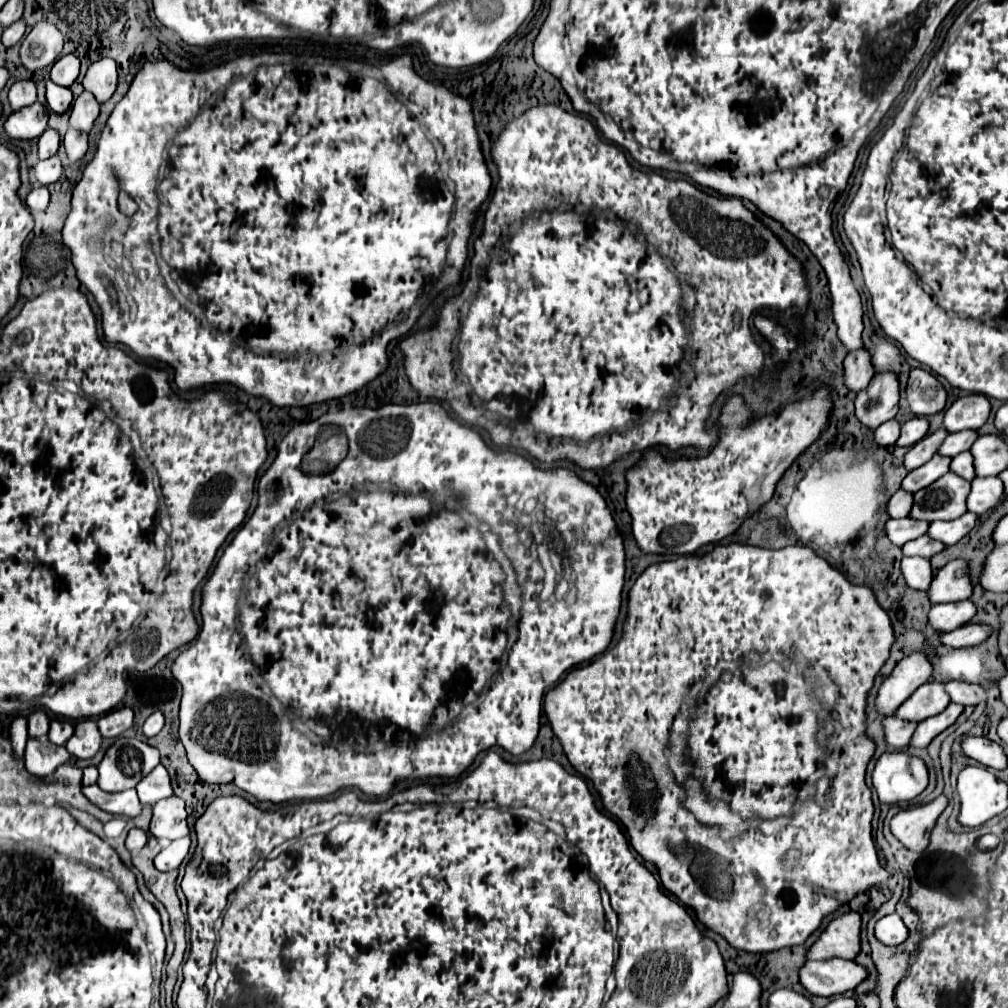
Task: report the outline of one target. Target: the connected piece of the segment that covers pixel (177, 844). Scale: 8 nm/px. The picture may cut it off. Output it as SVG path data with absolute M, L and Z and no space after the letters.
M190 837L172 841L166 849L162 849L162 851L156 855L156 859L154 859L156 869L158 869L158 871L174 871L174 869L178 869L180 863L186 859L188 849L190 849Z

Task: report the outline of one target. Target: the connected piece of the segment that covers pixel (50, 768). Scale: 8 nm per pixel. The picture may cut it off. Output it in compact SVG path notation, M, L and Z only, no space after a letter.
M28 739L26 755L24 755L24 767L30 775L46 777L52 775L60 765L64 765L70 759L70 753L66 747L58 747L44 739Z

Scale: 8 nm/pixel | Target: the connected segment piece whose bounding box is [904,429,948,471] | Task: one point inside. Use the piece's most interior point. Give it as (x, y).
(924, 450)

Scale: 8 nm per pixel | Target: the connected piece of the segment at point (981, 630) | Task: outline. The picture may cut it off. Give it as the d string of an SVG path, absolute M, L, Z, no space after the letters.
M968 623L950 633L942 633L940 643L946 647L972 647L972 645L982 643L988 637L988 631L990 631L988 625Z

